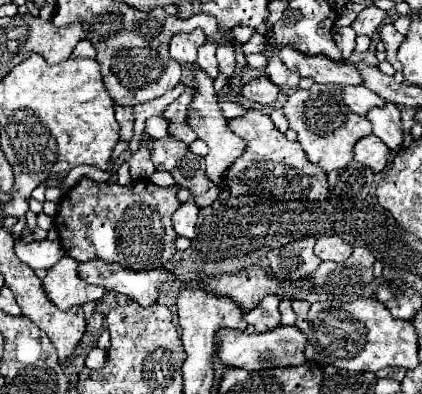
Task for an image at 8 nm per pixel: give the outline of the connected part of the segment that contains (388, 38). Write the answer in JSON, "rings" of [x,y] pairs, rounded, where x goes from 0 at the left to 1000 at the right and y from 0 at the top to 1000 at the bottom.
{"rings":[[[919,58],[919,63],[910,63],[910,69],[900,74],[900,99],[905,99],[910,119],[915,119],[915,140],[919,140],[915,150],[919,150],[919,160],[924,160],[938,180],[953,180],[953,165],[948,165],[948,155],[938,150],[938,129],[943,129],[948,109],[957,104],[957,89],[948,89],[948,84],[934,74],[934,63]]]}

